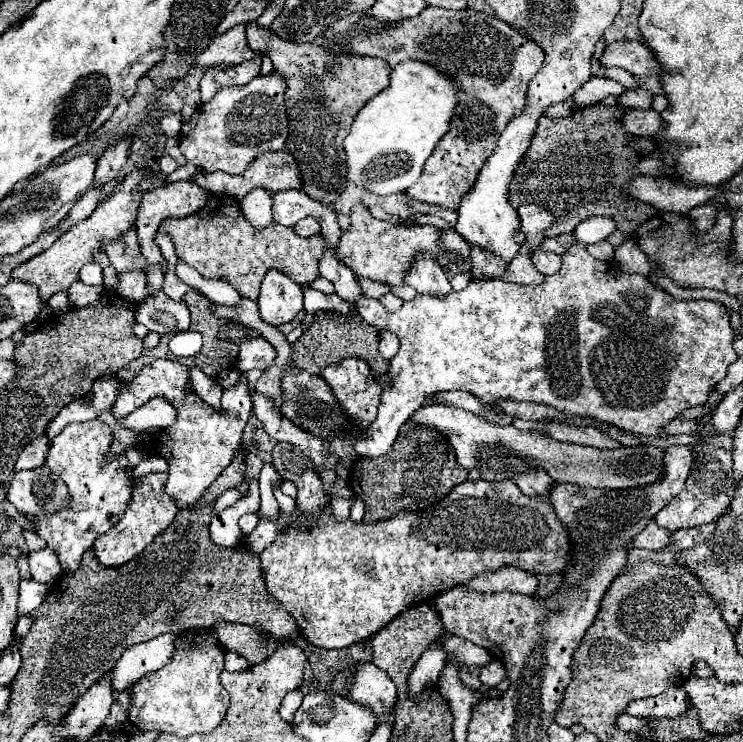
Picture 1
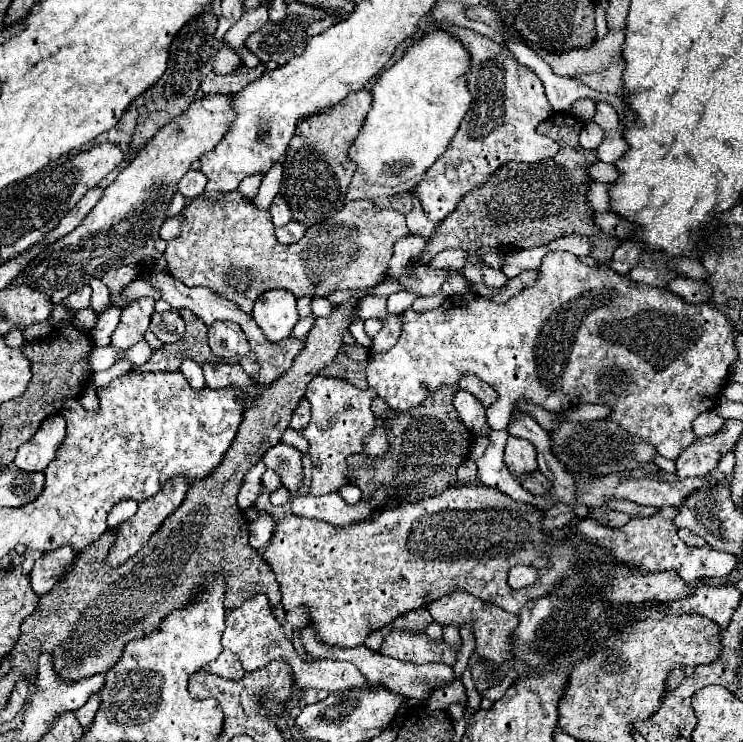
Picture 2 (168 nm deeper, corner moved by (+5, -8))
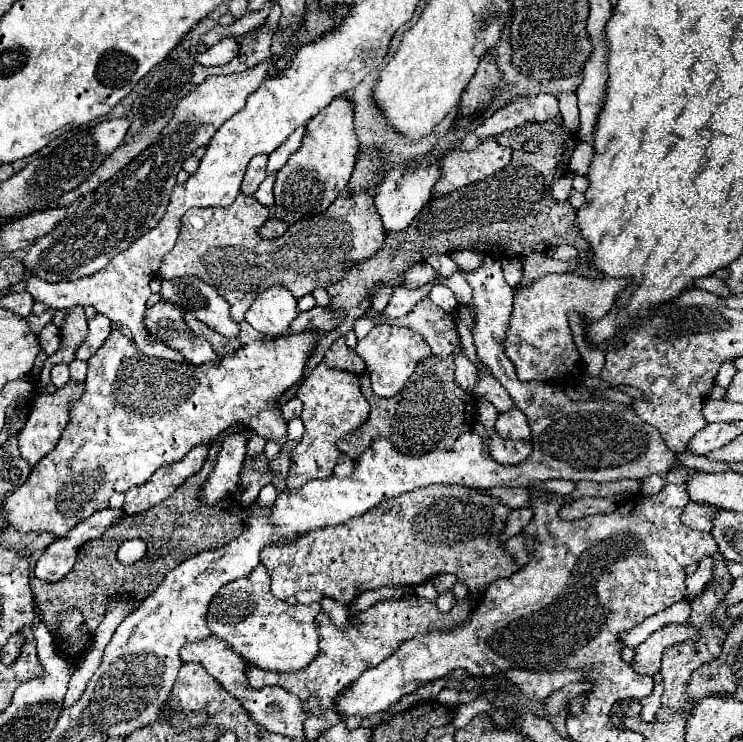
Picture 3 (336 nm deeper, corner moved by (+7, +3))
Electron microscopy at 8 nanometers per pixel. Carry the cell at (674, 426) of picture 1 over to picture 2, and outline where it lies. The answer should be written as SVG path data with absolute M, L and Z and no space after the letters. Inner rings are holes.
M707 411L701 413L695 423L693 423L693 431L697 437L705 437L705 435L713 435L719 429L723 429L723 425L727 423L727 419L723 419L721 415L717 415L715 411Z

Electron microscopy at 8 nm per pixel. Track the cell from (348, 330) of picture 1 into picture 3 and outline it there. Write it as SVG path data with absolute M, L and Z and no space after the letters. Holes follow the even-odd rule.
M341 336L339 340L333 342L329 352L325 354L325 364L329 368L335 368L335 370L341 368L341 370L347 370L353 374L365 372L365 362L357 356L357 352L353 348L349 348L345 344L345 336Z

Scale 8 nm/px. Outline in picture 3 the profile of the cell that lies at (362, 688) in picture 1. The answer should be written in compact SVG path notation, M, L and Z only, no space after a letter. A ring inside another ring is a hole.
M259 564L249 576L233 580L217 592L209 606L209 630L223 638L249 664L273 672L297 672L307 668L319 654L319 632L315 616L321 612L319 604L287 604L271 594L269 574Z

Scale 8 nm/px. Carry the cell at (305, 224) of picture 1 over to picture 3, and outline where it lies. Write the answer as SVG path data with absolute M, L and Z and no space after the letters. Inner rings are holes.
M269 218L269 220L263 224L263 228L259 228L259 232L261 232L261 236L263 236L263 238L279 238L279 236L283 236L283 234L285 234L287 226L289 226L289 224L287 224L285 220Z

